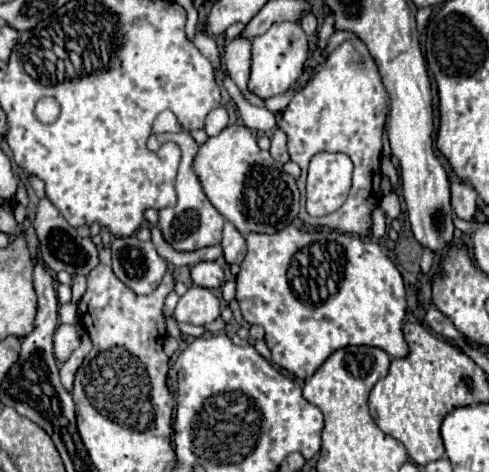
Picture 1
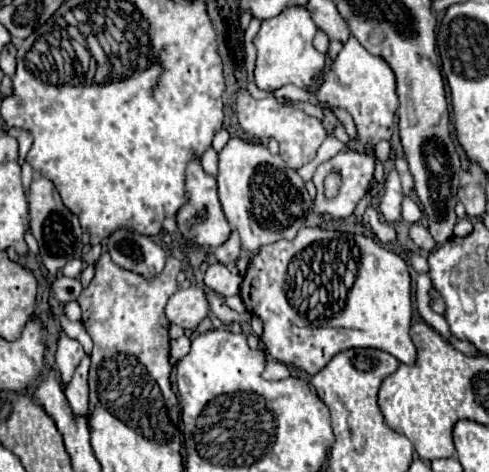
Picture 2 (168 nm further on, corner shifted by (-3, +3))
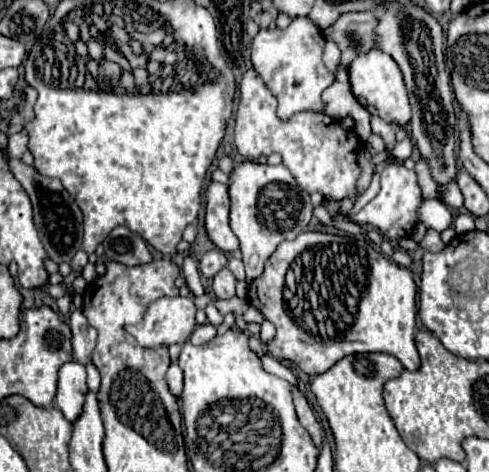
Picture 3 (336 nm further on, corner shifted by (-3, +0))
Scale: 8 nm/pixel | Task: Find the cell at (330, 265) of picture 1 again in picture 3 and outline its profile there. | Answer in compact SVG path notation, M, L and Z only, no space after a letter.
M305 231L305 233L299 233L293 241L283 241L273 253L271 257L267 259L265 263L265 269L263 269L263 275L255 277L251 283L249 283L249 291L247 291L247 301L257 307L263 317L267 321L271 321L277 329L275 337L271 341L267 341L267 353L273 355L275 359L279 361L291 361L295 363L301 371L305 371L307 375L319 375L319 373L325 373L327 369L331 369L339 359L343 359L345 355L353 355L353 353L373 353L373 351L379 351L379 353L389 353L393 357L397 357L401 361L401 365L409 371L417 371L419 369L419 353L415 349L415 331L417 331L417 325L415 325L415 315L417 315L417 305L415 305L415 293L417 293L417 287L415 287L415 281L413 281L413 275L407 267L401 267L397 263L393 263L391 259L387 259L383 253L375 251L375 247L371 243L367 243L365 239L357 239L357 237L351 237L351 235L329 235L329 233L321 233L321 231Z

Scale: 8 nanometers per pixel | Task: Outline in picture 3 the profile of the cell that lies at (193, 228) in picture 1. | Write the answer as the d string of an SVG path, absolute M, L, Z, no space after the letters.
M209 183L207 187L207 205L205 205L205 231L207 237L221 249L221 251L235 251L239 249L239 239L229 227L229 195L227 185L223 183Z

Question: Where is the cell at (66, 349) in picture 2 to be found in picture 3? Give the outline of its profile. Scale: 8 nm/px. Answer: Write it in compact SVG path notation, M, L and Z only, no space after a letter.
M77 359L67 361L59 369L59 381L57 381L57 395L55 395L55 405L61 409L67 421L75 421L81 413L83 399L87 393L87 373L85 365L79 363Z

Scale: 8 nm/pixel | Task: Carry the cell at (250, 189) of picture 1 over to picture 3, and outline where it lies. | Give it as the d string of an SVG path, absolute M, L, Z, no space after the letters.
M241 161L229 175L231 229L241 243L247 281L261 275L267 257L285 239L295 239L311 221L313 205L309 193L295 183L295 177L283 165Z

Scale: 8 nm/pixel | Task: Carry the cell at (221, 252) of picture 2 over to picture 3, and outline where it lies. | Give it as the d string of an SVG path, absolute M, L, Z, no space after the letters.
M213 249L213 251L205 253L203 259L199 261L199 271L201 271L207 279L213 279L215 273L217 273L219 269L223 269L225 265L227 265L227 257L225 257L225 253L219 251L219 249Z

